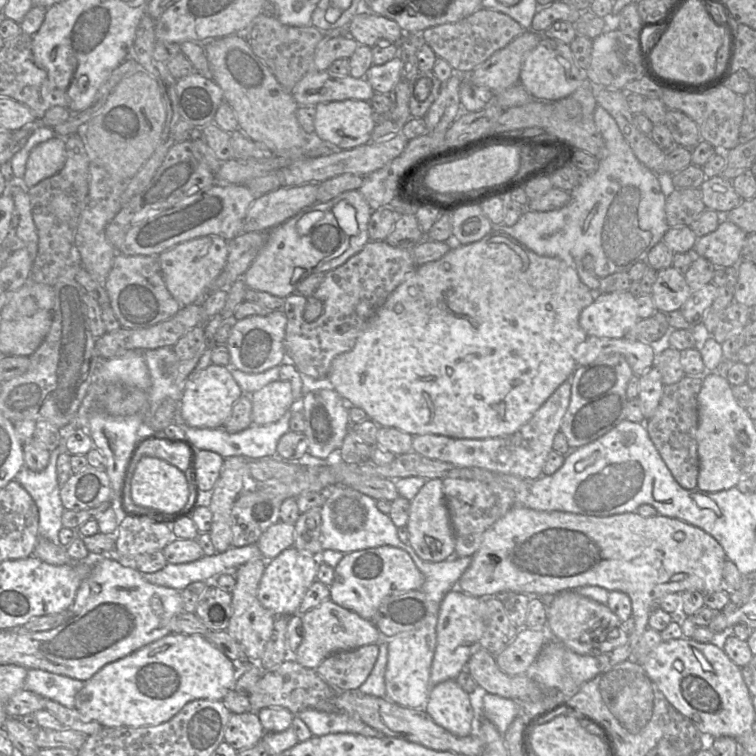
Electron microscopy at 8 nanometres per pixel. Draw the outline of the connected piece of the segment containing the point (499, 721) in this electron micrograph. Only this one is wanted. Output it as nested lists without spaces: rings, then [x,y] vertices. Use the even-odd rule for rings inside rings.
[[[489,693],[482,698],[482,717],[492,722],[501,735],[519,714],[520,703],[516,700]]]

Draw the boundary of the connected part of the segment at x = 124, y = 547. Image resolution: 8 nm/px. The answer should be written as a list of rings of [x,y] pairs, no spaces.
[[[124,517],[115,532],[116,552],[120,557],[135,559],[137,555],[162,551],[174,541],[172,525],[144,517]]]

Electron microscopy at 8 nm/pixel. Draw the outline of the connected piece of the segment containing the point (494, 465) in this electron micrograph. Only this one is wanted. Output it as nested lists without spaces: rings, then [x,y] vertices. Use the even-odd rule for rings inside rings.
[[[571,380],[562,383],[534,416],[513,434],[488,439],[458,439],[425,434],[413,436],[412,450],[429,459],[452,463],[458,467],[476,467],[535,481],[543,475],[548,455],[553,451],[554,437],[560,431],[570,403],[571,387]]]

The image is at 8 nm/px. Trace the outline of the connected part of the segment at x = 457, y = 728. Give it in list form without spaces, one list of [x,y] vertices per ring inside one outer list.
[[[455,679],[432,687],[424,710],[435,723],[456,736],[465,737],[475,731],[476,714],[471,695]]]

